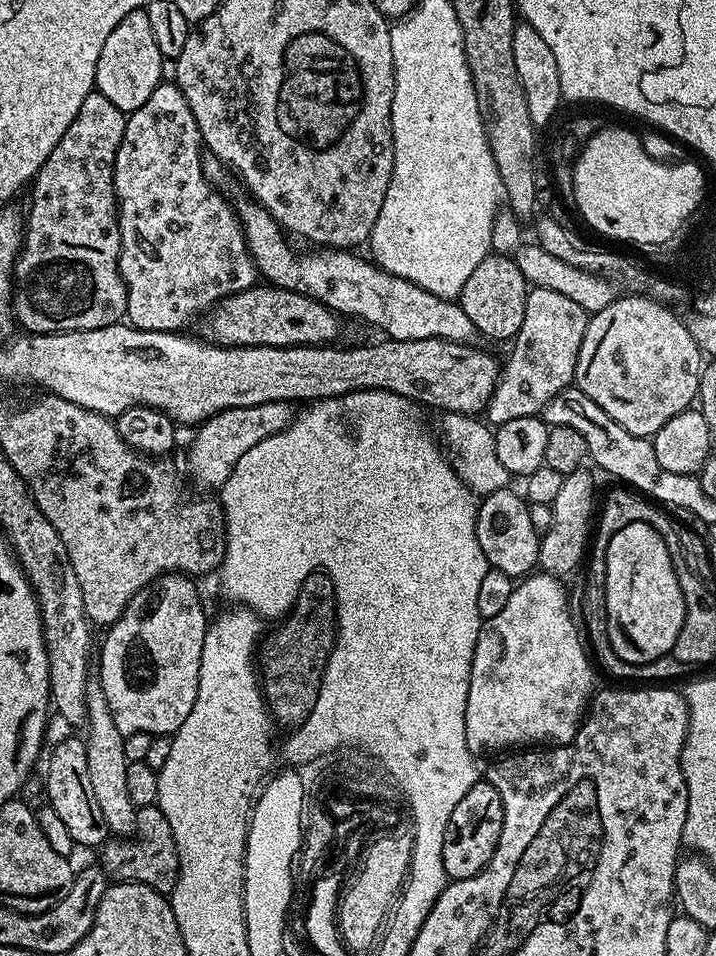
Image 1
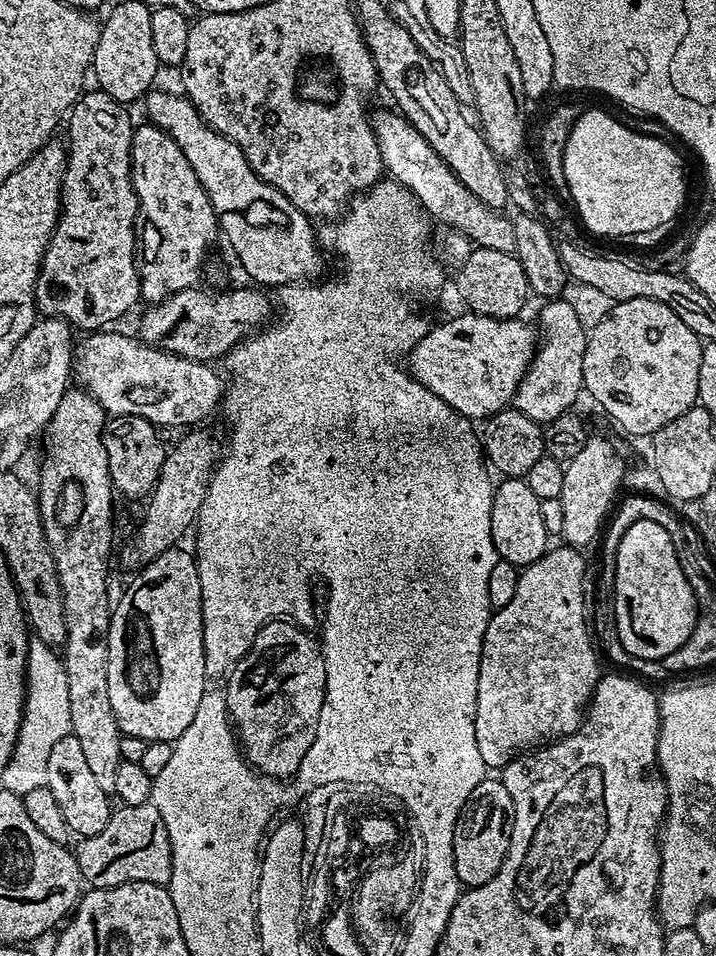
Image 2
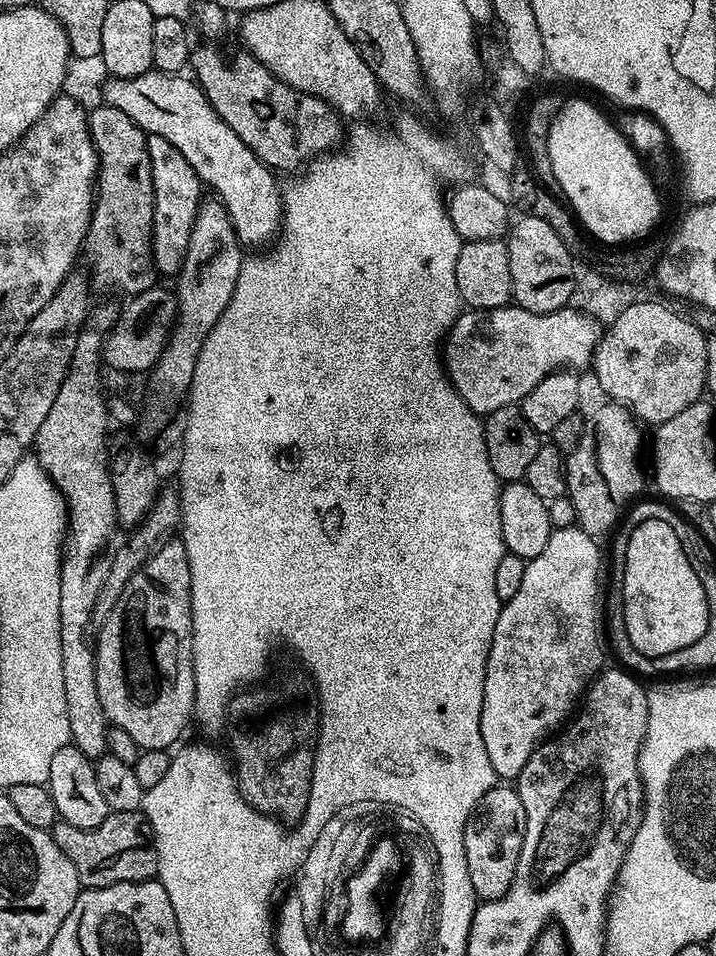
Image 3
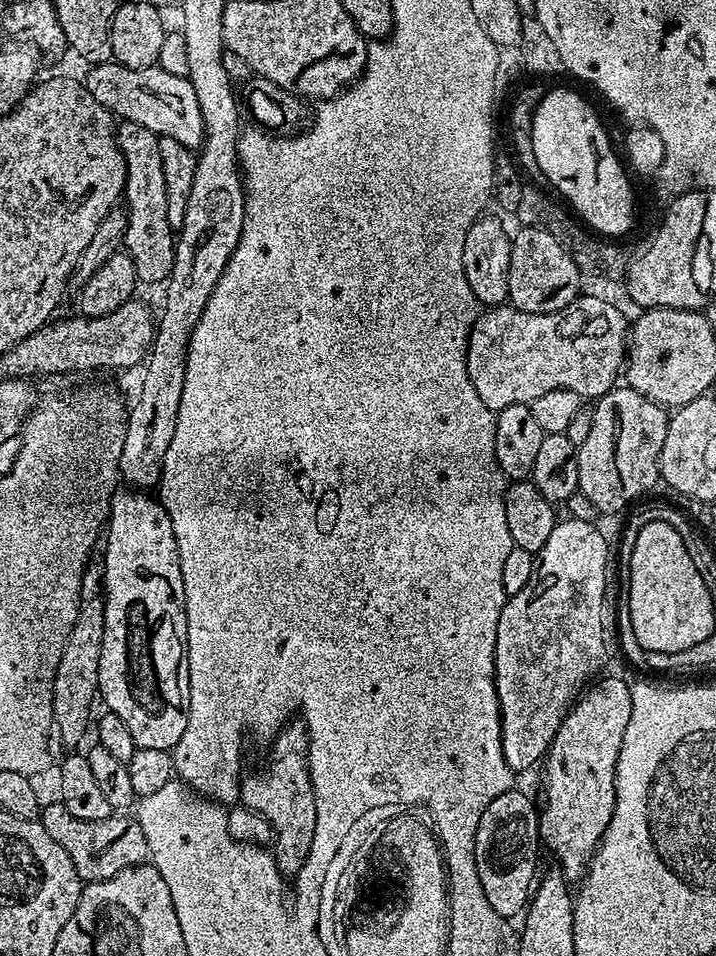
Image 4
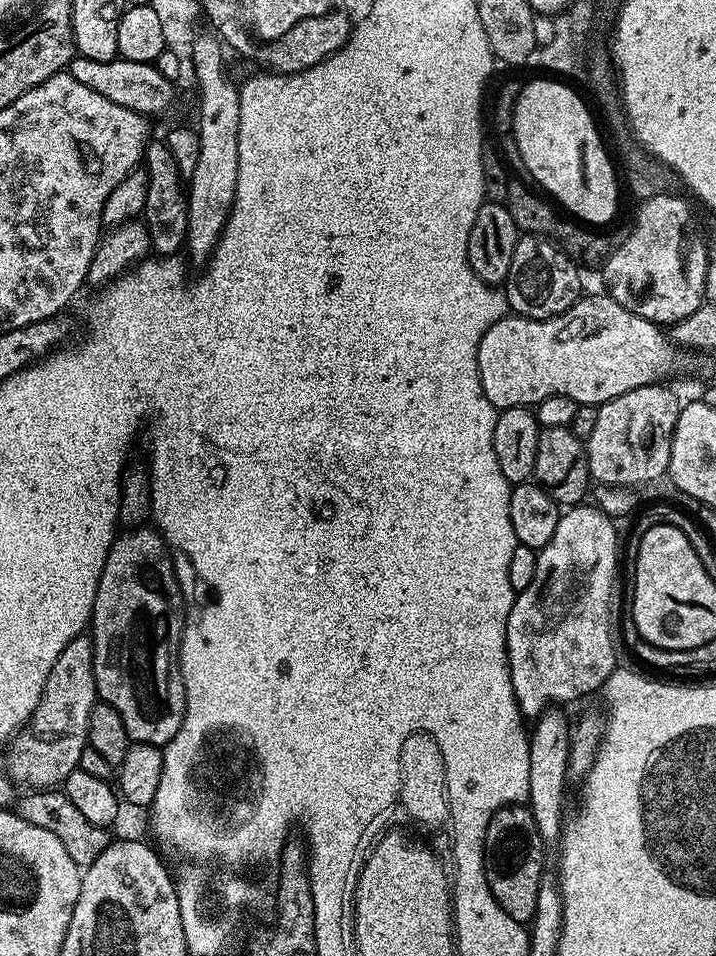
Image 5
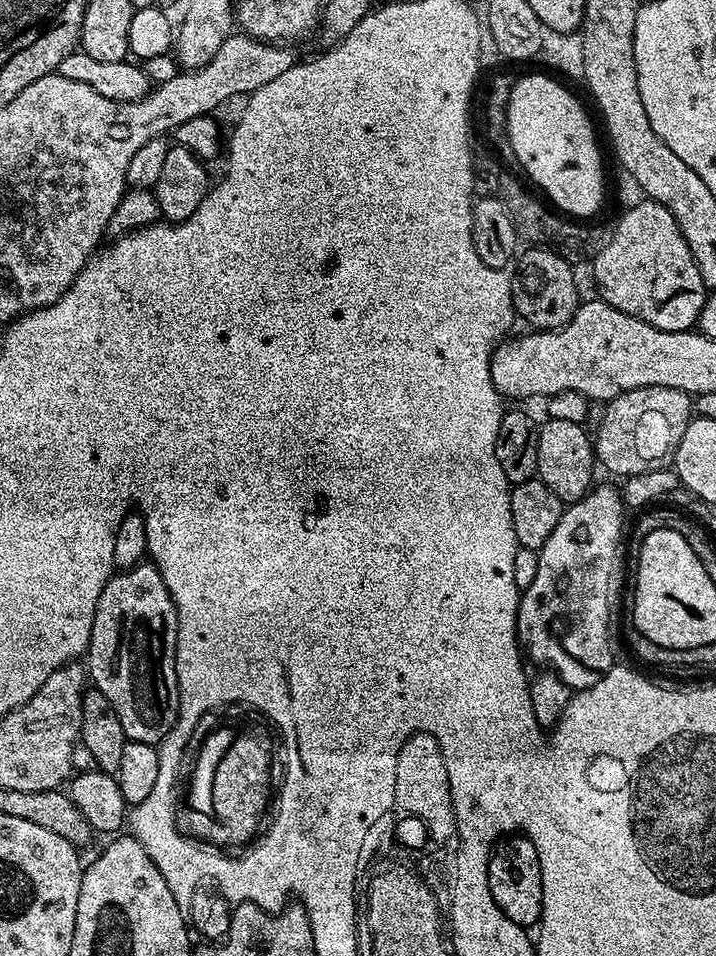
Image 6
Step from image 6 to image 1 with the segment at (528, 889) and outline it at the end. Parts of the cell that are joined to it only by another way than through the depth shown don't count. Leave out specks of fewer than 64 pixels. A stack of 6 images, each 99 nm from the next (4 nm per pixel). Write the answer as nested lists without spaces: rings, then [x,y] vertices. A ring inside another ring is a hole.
[[[478,782],[454,806],[454,814],[450,814],[448,829],[444,832],[442,842],[442,866],[446,870],[449,881],[462,878],[474,878],[490,862],[494,850],[498,846],[498,838],[502,834],[502,798],[498,790],[487,782]]]

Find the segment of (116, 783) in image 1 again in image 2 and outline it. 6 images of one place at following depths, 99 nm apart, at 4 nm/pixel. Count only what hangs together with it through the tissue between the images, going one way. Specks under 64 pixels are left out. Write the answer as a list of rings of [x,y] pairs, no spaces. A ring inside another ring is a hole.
[[[79,386],[69,387],[67,392],[62,394],[62,402],[58,402],[58,410],[54,410],[54,418],[48,423],[46,431],[43,433],[44,440],[44,461],[40,464],[40,488],[38,487],[38,499],[40,502],[40,517],[44,523],[44,533],[48,539],[48,545],[52,551],[52,557],[58,570],[58,578],[62,586],[62,598],[64,599],[64,617],[66,618],[66,642],[62,646],[62,659],[66,670],[66,687],[70,689],[70,722],[72,731],[70,733],[82,746],[83,754],[86,758],[88,769],[94,774],[95,781],[102,788],[104,793],[114,793],[114,773],[120,765],[120,737],[122,735],[118,722],[114,718],[114,710],[110,710],[110,686],[106,682],[106,666],[110,662],[110,650],[108,649],[108,631],[112,621],[112,608],[110,600],[108,604],[108,559],[112,556],[112,496],[114,489],[110,470],[108,469],[108,459],[106,458],[106,446],[104,445],[104,426],[106,423],[106,413],[98,406],[98,402],[93,396],[89,396],[83,388]]]

